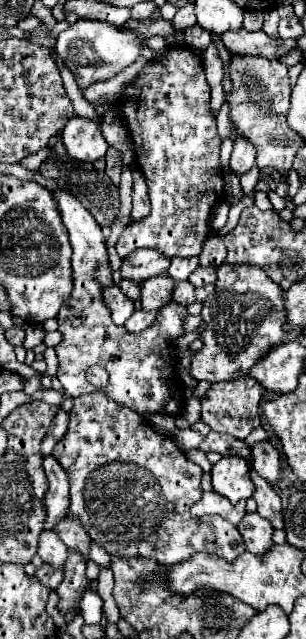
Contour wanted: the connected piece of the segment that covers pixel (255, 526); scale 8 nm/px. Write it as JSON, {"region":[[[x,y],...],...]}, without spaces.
{"region":[[[247,513],[241,523],[237,525],[247,551],[251,553],[265,553],[265,549],[269,549],[269,545],[273,545],[271,535],[273,535],[273,527],[269,521],[265,521],[259,513]]]}

